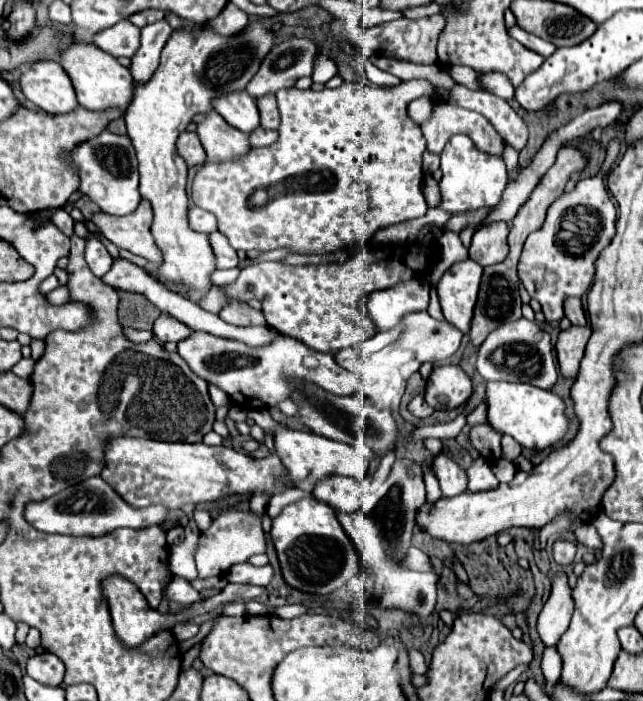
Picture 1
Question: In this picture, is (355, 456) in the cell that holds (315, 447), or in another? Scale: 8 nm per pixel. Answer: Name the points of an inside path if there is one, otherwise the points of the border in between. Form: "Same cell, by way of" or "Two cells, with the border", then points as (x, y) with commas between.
Same cell, by way of (329, 446)

